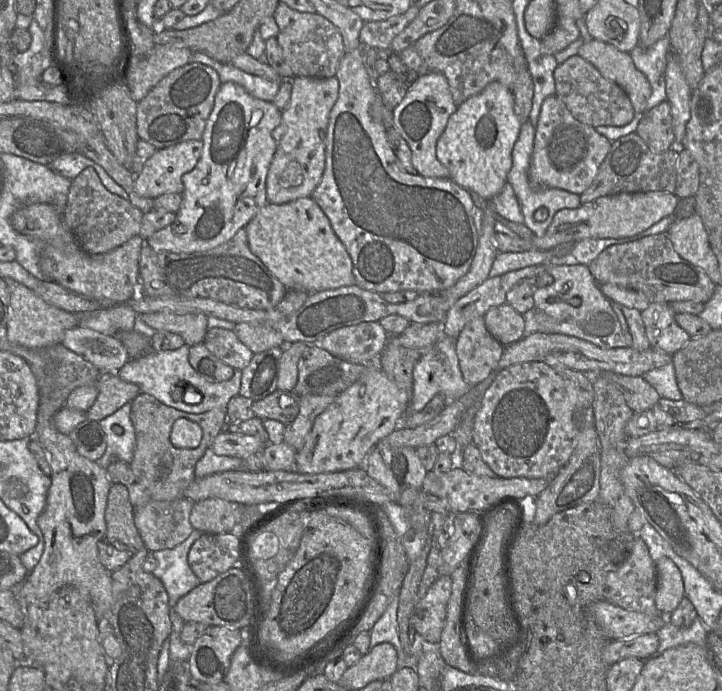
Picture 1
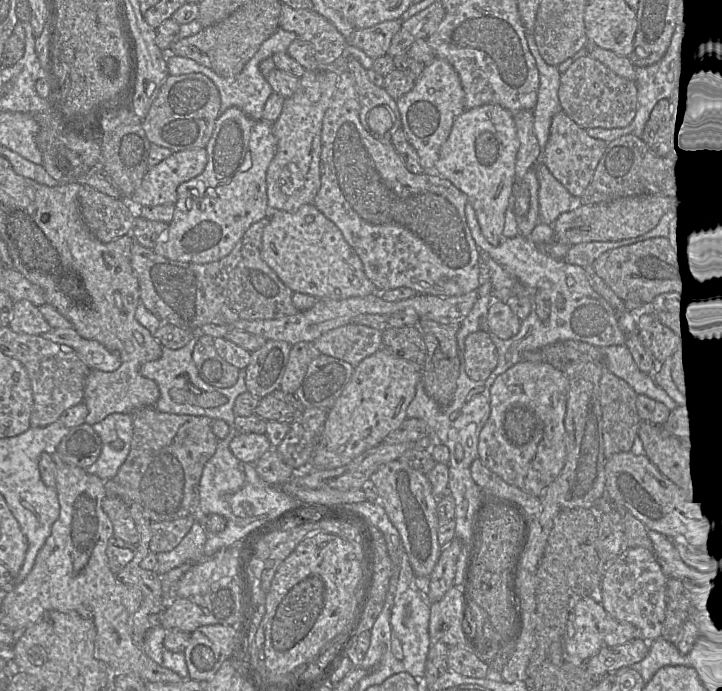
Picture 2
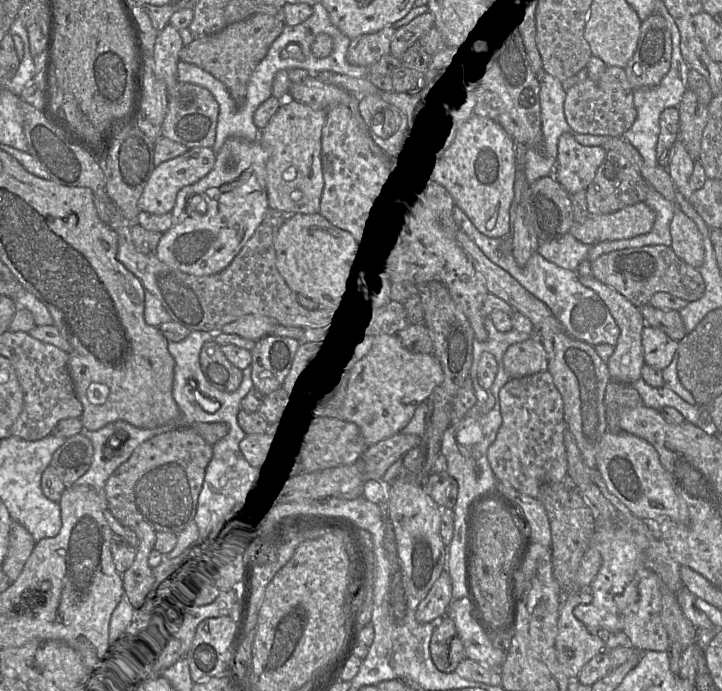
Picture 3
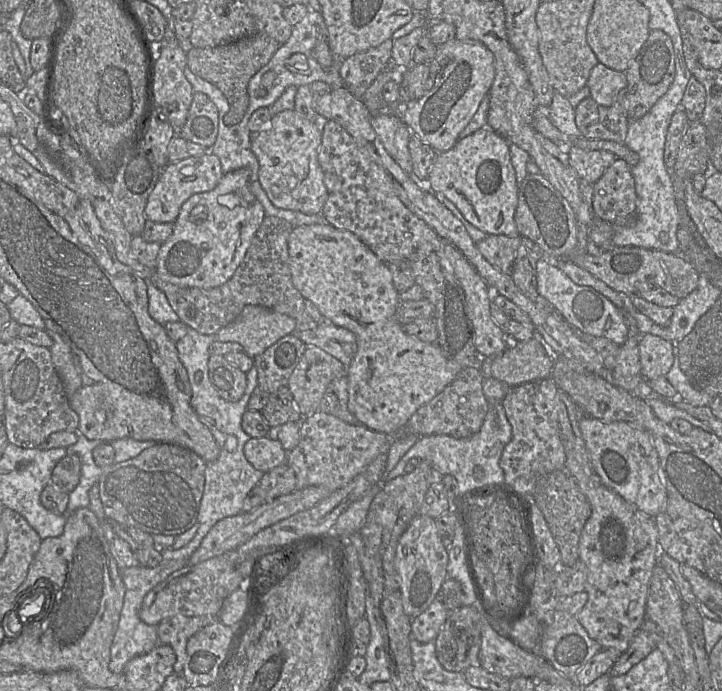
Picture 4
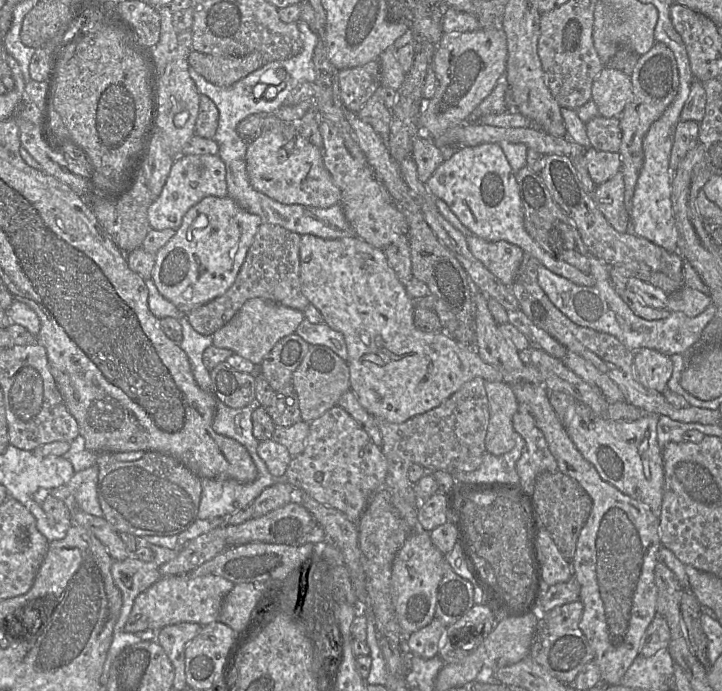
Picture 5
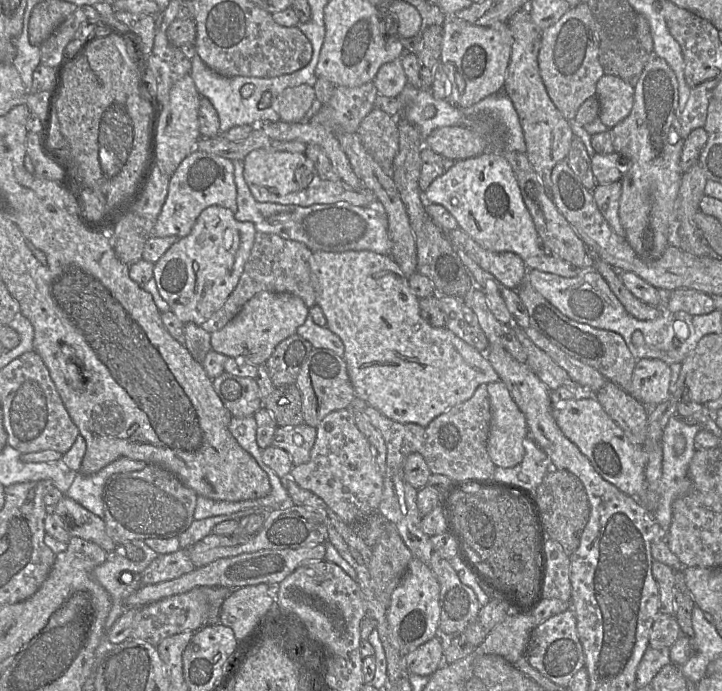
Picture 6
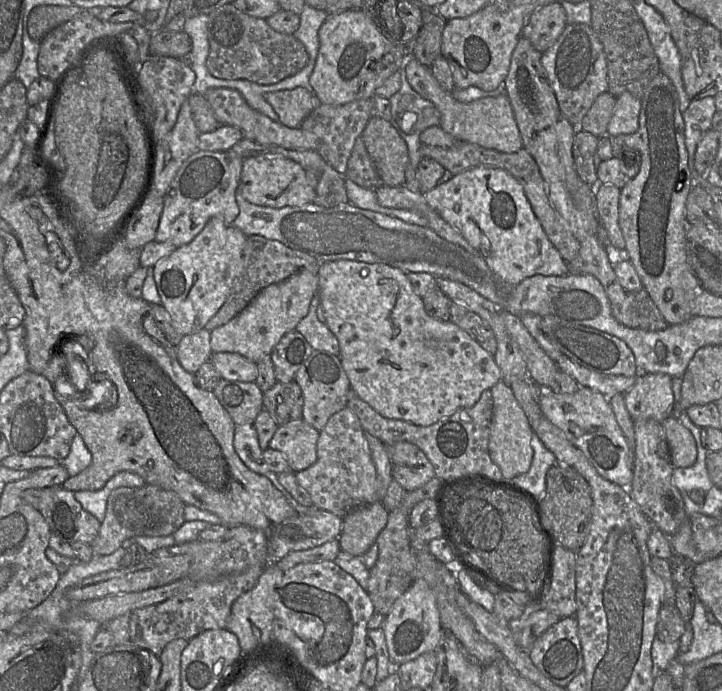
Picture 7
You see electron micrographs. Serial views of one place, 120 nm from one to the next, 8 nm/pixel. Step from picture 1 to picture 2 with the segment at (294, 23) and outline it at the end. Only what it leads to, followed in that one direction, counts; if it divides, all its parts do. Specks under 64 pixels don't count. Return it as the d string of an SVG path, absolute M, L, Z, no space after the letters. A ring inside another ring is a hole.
M283 3L279 26L285 31L294 32L297 38L289 45L287 54L303 66L306 71L320 70L332 64L343 53L347 39L326 18L315 10L293 9Z

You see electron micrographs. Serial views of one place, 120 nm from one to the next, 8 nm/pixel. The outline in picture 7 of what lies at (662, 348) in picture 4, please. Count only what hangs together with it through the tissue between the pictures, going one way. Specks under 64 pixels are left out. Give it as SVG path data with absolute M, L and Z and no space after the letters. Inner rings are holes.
M665 373L636 375L635 384L623 396L633 421L653 419L662 423L676 405L672 377Z

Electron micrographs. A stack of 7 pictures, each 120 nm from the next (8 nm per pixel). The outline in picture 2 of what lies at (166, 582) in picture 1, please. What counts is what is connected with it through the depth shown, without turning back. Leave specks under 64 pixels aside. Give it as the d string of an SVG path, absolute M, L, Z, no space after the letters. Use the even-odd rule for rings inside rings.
M195 521L189 532L173 550L157 553L154 571L162 575L184 563L195 564L206 559L203 552L206 540L206 530L199 521Z

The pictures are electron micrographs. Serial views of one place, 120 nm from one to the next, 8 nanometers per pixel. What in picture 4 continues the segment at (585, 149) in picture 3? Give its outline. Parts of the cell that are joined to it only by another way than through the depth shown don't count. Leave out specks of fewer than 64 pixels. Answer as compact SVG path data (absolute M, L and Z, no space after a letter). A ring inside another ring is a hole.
M571 146L568 157L580 180L594 184L617 157L605 150L583 150Z

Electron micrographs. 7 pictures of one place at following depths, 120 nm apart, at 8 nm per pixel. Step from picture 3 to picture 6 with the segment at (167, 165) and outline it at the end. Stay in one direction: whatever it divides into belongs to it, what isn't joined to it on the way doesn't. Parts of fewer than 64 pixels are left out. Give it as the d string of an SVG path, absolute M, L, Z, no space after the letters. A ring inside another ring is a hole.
M192 151L186 156L170 176L168 193L152 230L156 237L187 236L202 210L218 205L237 211L234 167L231 160L218 155Z

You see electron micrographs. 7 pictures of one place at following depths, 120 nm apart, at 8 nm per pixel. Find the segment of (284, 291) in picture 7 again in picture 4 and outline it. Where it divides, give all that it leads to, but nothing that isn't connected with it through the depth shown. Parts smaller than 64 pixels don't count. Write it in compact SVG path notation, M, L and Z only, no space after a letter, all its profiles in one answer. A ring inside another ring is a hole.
M247 305L230 324L215 335L220 342L236 342L250 357L263 353L280 338L295 333L295 320L259 305Z

